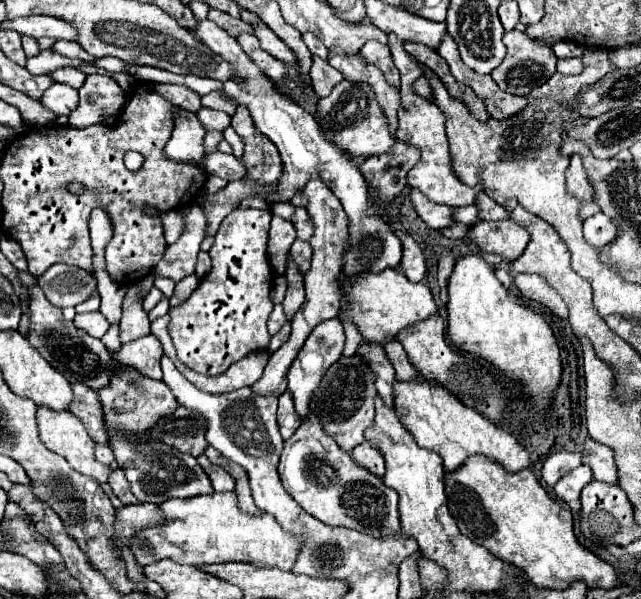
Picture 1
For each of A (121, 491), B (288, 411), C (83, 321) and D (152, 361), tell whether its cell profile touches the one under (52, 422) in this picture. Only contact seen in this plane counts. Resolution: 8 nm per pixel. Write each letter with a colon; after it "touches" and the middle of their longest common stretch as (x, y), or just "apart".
A: touches (110, 475)
B: apart
C: apart
D: apart

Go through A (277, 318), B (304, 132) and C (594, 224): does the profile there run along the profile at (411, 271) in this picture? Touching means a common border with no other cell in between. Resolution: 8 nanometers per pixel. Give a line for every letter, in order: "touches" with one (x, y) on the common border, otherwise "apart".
A: apart
B: touches (401, 247)
C: apart

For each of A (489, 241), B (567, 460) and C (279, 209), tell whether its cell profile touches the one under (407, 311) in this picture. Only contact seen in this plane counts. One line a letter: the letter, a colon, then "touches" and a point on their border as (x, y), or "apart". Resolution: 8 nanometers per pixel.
A: apart
B: apart
C: apart

